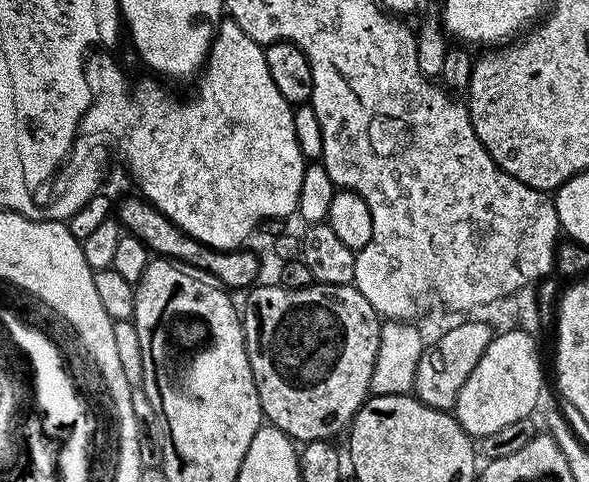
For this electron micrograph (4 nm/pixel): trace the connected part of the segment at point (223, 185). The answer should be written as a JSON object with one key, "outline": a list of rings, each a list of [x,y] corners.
{"outline":[[[228,18],[222,19],[221,23],[218,24],[217,34],[213,37],[213,45],[209,47],[209,54],[205,57],[204,65],[195,80],[197,93],[190,100],[180,100],[179,97],[172,96],[161,85],[164,83],[157,78],[139,81],[137,93],[133,93],[133,88],[129,85],[124,70],[109,57],[112,55],[101,50],[97,51],[94,51],[88,57],[85,65],[85,74],[87,82],[90,84],[92,100],[88,110],[82,116],[80,131],[85,134],[110,132],[117,139],[118,146],[125,151],[125,164],[129,167],[134,182],[141,187],[139,189],[140,195],[148,200],[150,204],[154,204],[172,224],[178,224],[184,232],[191,234],[191,238],[195,238],[207,246],[237,250],[244,245],[241,243],[256,230],[257,223],[260,220],[277,220],[280,216],[290,215],[292,217],[296,213],[297,203],[299,202],[299,185],[303,182],[303,170],[307,161],[299,150],[299,142],[295,138],[294,105],[289,104],[287,98],[283,98],[283,94],[279,94],[279,89],[275,87],[275,81],[271,79],[271,74],[267,70],[264,47],[255,43],[251,38],[247,38],[247,34],[243,34],[243,29],[238,24]]]}

